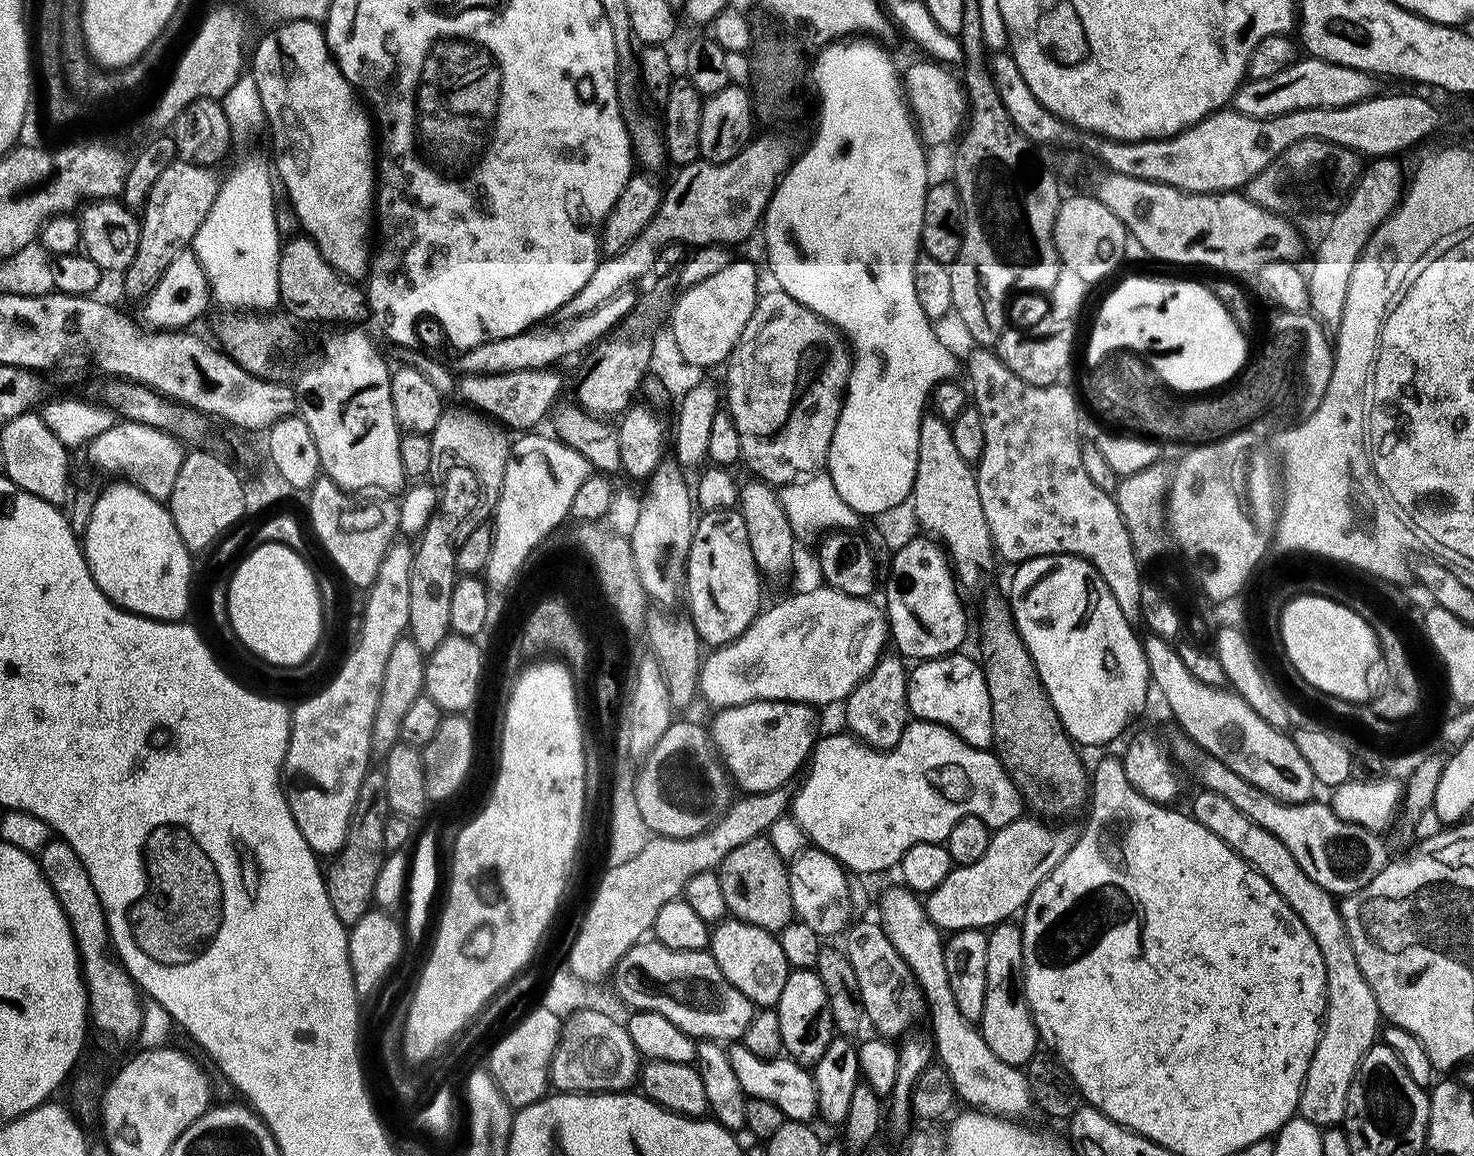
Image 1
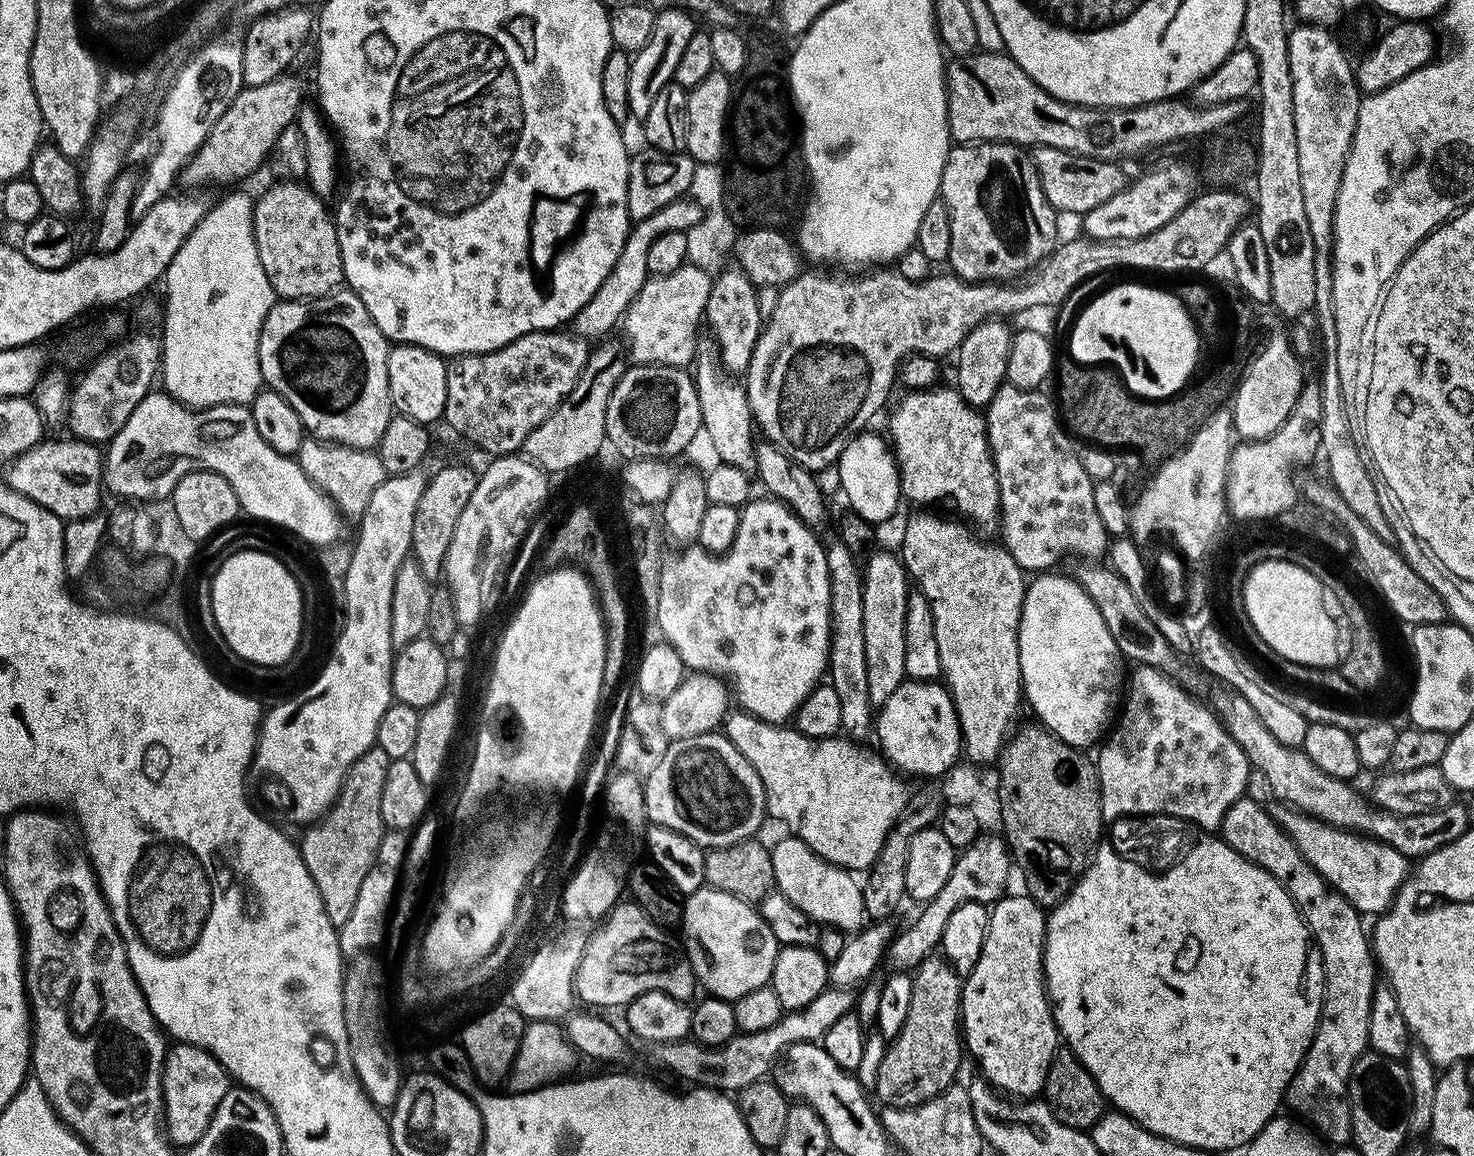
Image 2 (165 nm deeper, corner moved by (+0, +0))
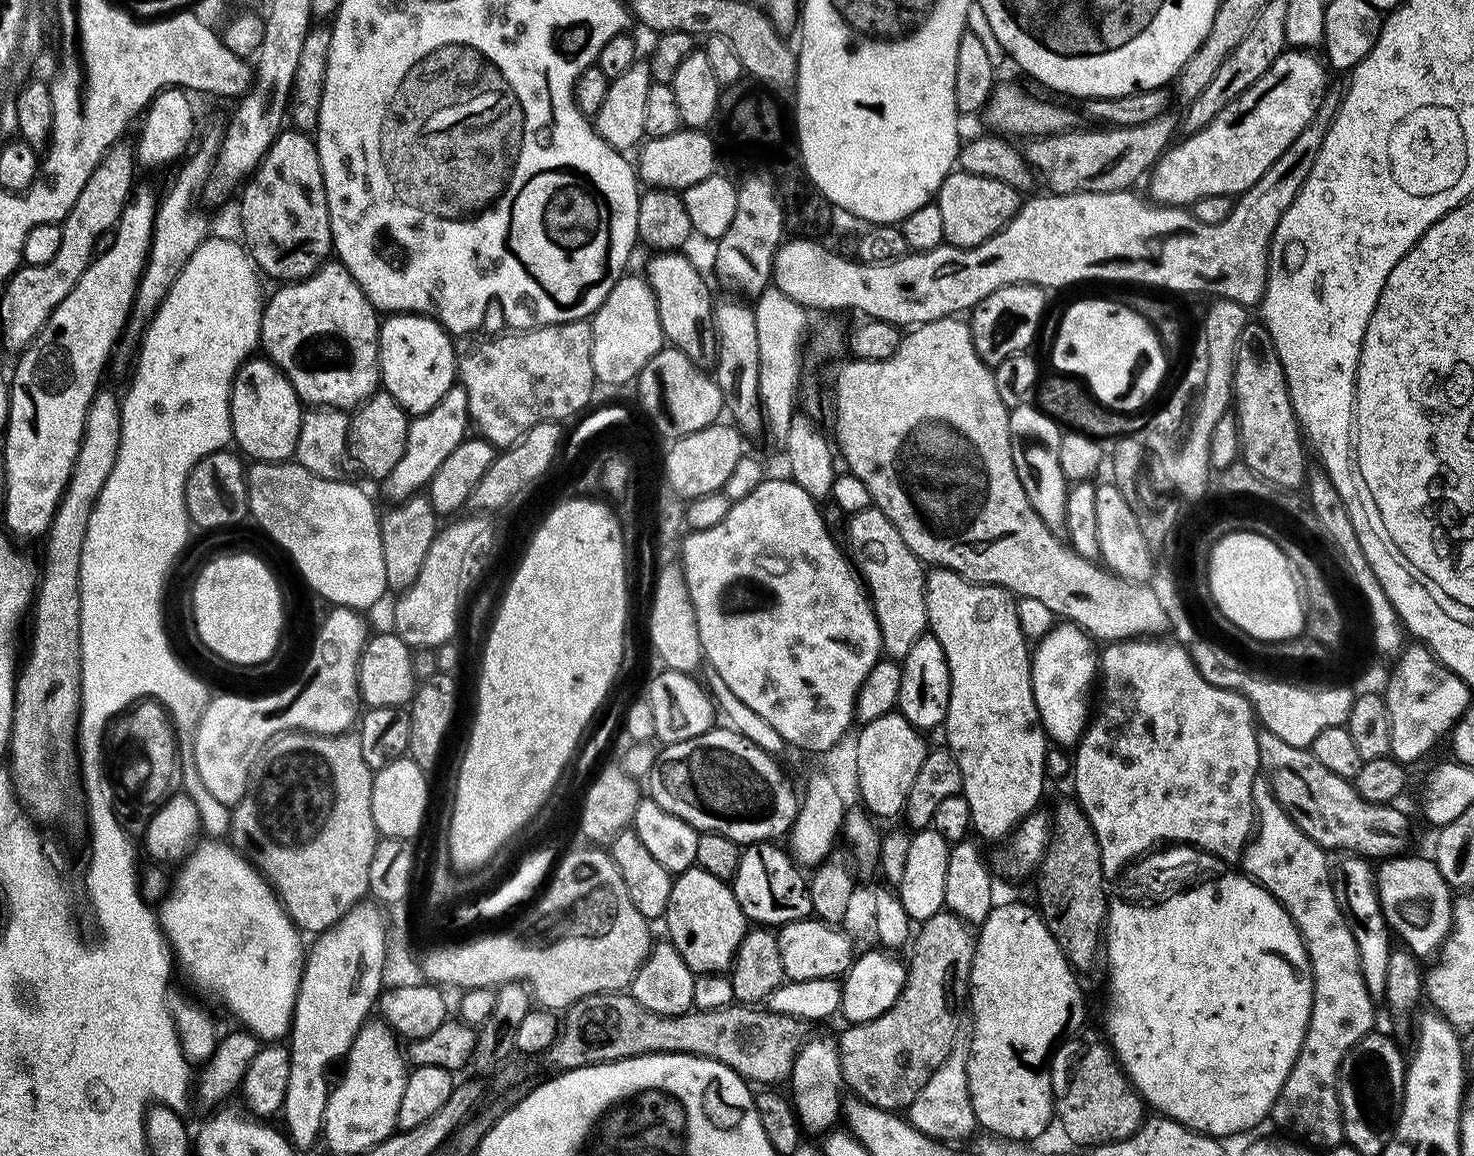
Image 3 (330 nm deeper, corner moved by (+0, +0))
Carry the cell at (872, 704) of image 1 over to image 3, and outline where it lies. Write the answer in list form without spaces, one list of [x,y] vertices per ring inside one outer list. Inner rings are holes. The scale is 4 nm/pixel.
[[[875,506],[851,513],[848,520],[848,540],[852,543],[851,559],[866,585],[866,591],[876,612],[885,657],[897,662],[910,654],[910,646],[928,632],[926,594],[924,593],[925,565],[902,542],[902,534]]]

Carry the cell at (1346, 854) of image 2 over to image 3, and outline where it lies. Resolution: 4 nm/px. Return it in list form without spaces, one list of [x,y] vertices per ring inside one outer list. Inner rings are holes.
[[[1399,854],[1385,859],[1379,865],[1381,868],[1375,869],[1380,909],[1384,912],[1389,929],[1413,956],[1435,957],[1452,931],[1454,892],[1449,888],[1446,878],[1442,878],[1435,859],[1406,855]]]

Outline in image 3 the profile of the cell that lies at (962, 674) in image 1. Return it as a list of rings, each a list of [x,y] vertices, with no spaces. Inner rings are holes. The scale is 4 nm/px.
[[[893,710],[880,718],[865,723],[857,735],[858,742],[858,786],[863,807],[873,817],[896,816],[905,811],[910,786],[922,770],[922,762],[930,750],[923,740],[921,729]]]

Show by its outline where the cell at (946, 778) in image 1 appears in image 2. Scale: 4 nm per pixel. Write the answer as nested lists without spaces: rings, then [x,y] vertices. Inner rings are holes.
[[[743,710],[733,711],[725,719],[722,732],[728,737],[735,755],[746,757],[754,770],[758,770],[758,776],[766,790],[767,815],[771,819],[785,820],[792,827],[789,828],[791,835],[800,837],[806,842],[806,846],[810,846],[821,858],[840,868],[871,868],[897,820],[906,812],[904,784],[900,781],[903,779],[879,751],[871,752],[868,748],[862,748],[866,746],[848,738],[803,736],[795,727],[768,724],[751,712]]]

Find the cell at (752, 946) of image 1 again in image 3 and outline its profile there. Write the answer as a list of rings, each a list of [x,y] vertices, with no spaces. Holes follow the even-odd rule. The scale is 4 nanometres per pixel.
[[[691,867],[679,873],[672,881],[670,902],[664,911],[662,924],[668,927],[667,939],[682,954],[682,962],[690,966],[693,974],[720,974],[731,969],[736,951],[745,934],[748,933],[750,922],[742,914],[742,906],[738,906],[738,898],[734,898],[731,887],[725,881],[714,878],[714,874],[706,874],[706,870]]]

